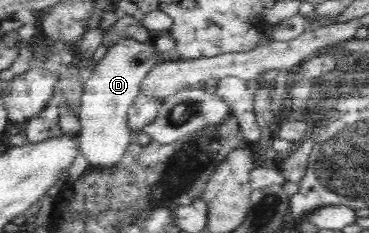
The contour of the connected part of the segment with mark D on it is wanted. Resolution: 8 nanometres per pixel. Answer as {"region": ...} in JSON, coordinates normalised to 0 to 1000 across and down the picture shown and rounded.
{"region":[[[328,163],[293,206],[290,232],[263,270],[257,300],[233,318],[209,494],[220,519],[220,661],[236,678],[244,721],[282,725],[314,708],[339,670],[358,575],[344,485],[379,408],[388,343],[428,275],[428,236],[415,176],[382,185],[360,163]]]}

